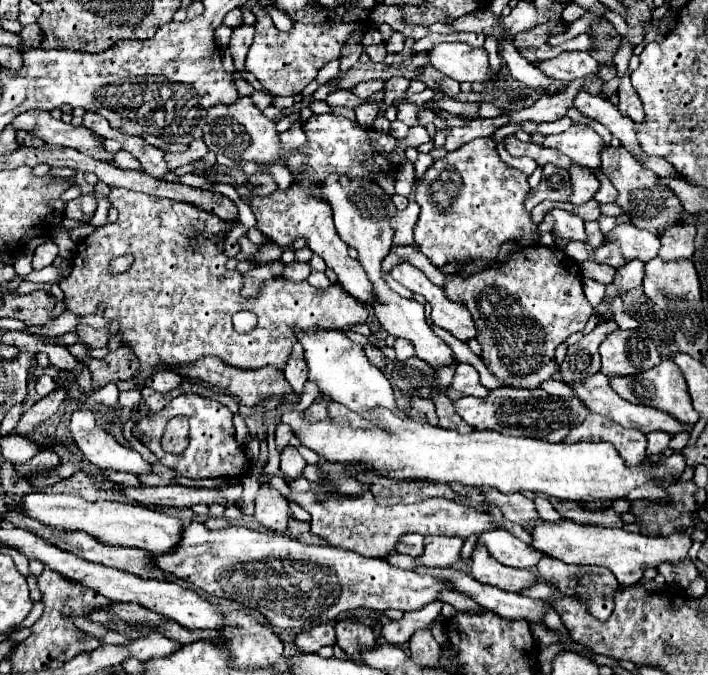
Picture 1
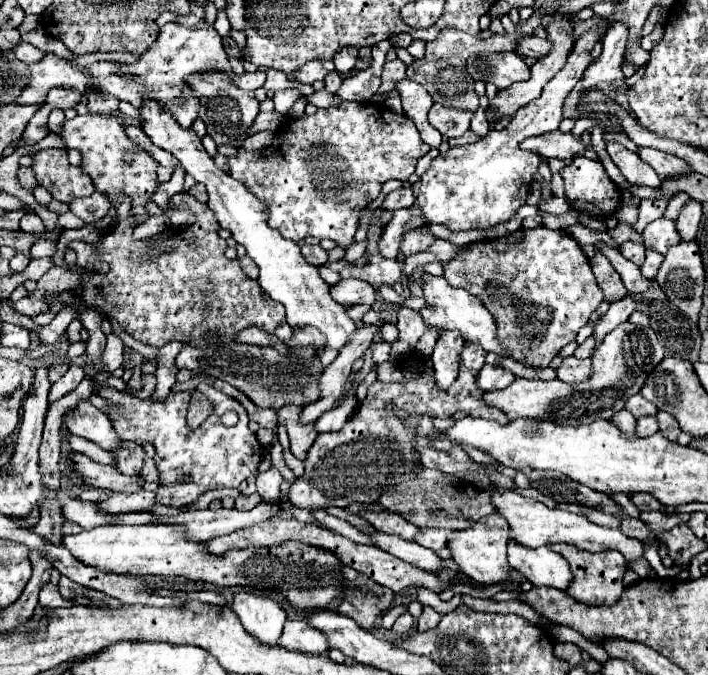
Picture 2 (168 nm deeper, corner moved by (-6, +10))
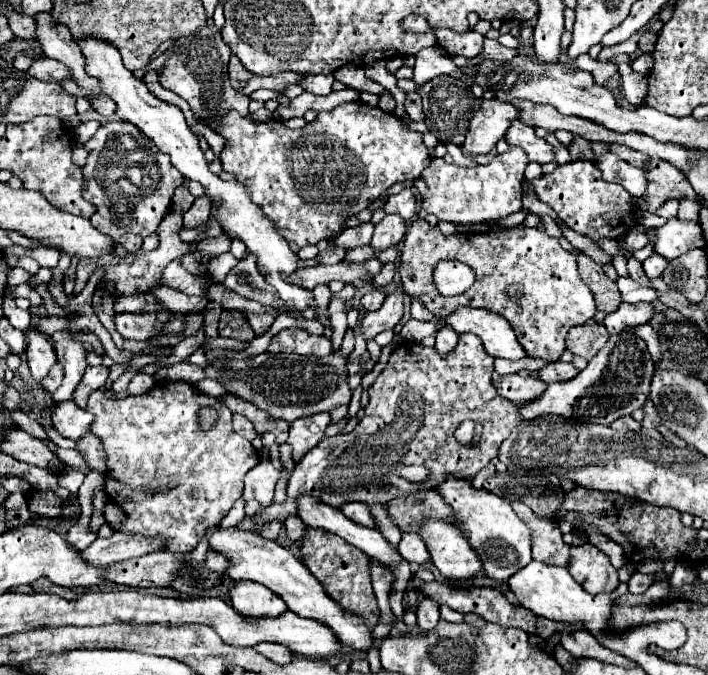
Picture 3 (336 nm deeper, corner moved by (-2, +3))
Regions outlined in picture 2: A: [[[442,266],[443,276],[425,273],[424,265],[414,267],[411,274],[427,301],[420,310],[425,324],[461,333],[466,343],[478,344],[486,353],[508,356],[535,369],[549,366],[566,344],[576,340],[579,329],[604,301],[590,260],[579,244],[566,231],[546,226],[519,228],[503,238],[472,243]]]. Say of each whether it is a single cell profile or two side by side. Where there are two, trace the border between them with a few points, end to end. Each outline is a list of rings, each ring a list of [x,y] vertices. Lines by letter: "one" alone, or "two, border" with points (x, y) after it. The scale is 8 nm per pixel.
A: two, border (443, 275), (450, 285), (465, 289), (482, 303), (495, 322), (497, 341), (508, 355)

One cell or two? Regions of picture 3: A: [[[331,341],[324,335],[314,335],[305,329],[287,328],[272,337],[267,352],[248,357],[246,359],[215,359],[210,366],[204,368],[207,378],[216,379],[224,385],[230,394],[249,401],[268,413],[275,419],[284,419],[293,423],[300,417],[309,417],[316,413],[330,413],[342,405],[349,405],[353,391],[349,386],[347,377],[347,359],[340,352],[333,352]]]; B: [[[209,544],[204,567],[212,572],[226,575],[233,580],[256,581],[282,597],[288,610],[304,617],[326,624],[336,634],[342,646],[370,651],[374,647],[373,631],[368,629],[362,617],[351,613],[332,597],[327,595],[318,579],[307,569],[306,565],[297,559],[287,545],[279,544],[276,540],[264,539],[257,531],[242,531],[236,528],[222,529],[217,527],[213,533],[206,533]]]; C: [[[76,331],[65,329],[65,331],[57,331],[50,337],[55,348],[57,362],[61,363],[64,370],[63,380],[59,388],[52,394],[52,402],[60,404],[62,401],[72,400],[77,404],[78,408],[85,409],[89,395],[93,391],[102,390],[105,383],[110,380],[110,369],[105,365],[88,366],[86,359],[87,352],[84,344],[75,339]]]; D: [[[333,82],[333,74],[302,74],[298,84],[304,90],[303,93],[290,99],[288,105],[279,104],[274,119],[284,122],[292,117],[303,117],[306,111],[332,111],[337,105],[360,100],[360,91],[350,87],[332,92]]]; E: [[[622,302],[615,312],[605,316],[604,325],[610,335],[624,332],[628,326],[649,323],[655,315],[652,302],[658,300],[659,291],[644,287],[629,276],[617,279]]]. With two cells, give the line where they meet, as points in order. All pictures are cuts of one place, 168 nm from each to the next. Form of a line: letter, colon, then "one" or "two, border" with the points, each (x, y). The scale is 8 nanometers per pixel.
A: two, border (267, 352), (295, 352), (301, 355), (314, 356), (325, 356), (332, 352)
B: two, border (209, 550), (215, 550), (228, 562), (227, 574)
C: two, border (87, 365), (79, 382), (72, 391), (72, 399)
D: two, border (304, 90), (320, 95), (332, 92)
E: two, border (622, 302), (637, 302), (651, 302)

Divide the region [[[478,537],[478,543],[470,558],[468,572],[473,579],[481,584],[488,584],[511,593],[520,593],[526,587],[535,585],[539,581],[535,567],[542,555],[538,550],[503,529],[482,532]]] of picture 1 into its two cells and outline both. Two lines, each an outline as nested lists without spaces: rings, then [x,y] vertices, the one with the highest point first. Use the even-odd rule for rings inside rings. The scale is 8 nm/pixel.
[[[503,529],[480,533],[478,543],[484,544],[487,551],[503,566],[535,570],[542,555],[532,546]]]
[[[477,543],[474,549],[468,574],[481,584],[488,584],[504,592],[520,593],[539,581],[535,570],[511,568],[497,562],[482,543]]]

